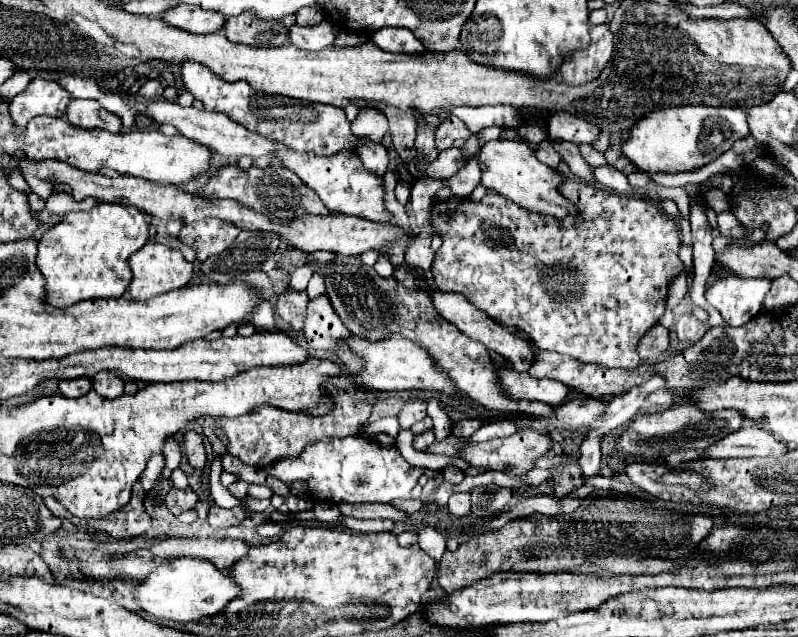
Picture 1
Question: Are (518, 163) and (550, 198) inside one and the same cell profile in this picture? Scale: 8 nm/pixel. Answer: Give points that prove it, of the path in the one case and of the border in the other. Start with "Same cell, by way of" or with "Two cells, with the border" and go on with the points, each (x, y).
Same cell, by way of (526, 172)

